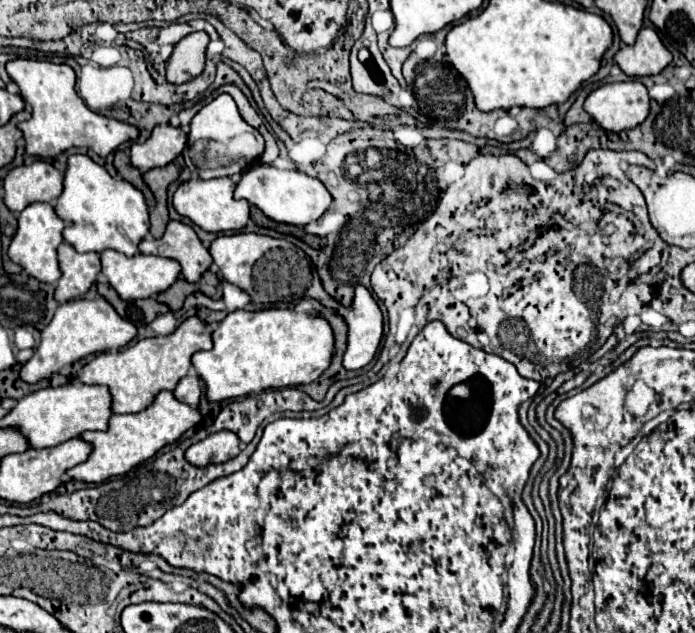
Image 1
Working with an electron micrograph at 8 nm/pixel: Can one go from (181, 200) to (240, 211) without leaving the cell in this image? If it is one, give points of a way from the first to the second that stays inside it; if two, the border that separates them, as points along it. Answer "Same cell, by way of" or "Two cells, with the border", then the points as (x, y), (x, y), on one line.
Same cell, by way of (211, 208)

